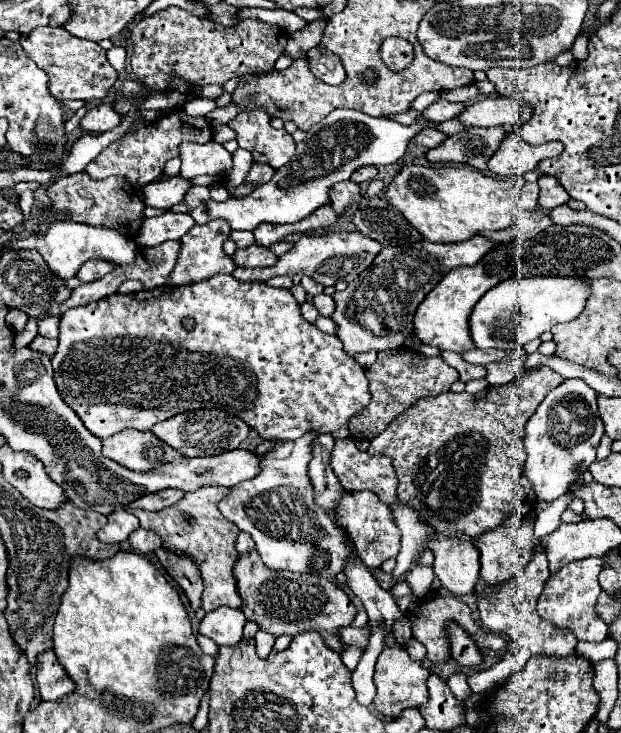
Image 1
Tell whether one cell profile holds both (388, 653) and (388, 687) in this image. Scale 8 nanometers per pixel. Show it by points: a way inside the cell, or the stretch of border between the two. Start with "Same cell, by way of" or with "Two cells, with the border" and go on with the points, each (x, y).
Same cell, by way of (391, 670)

